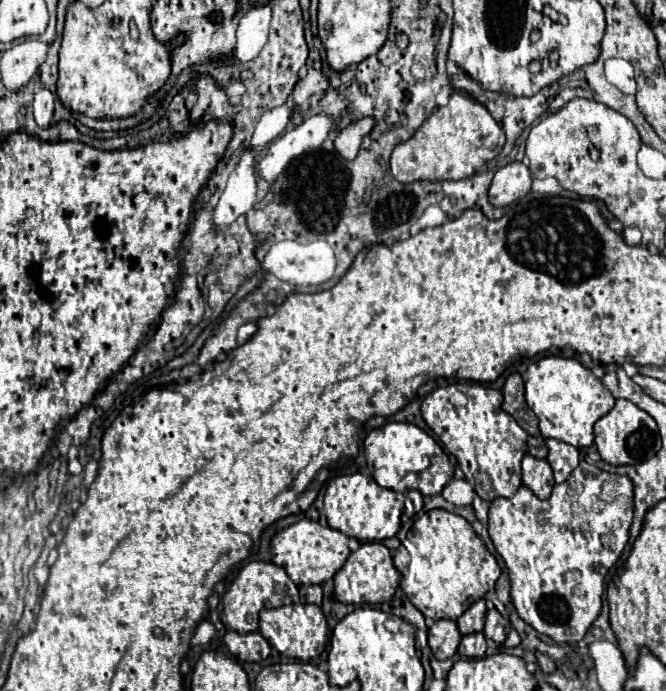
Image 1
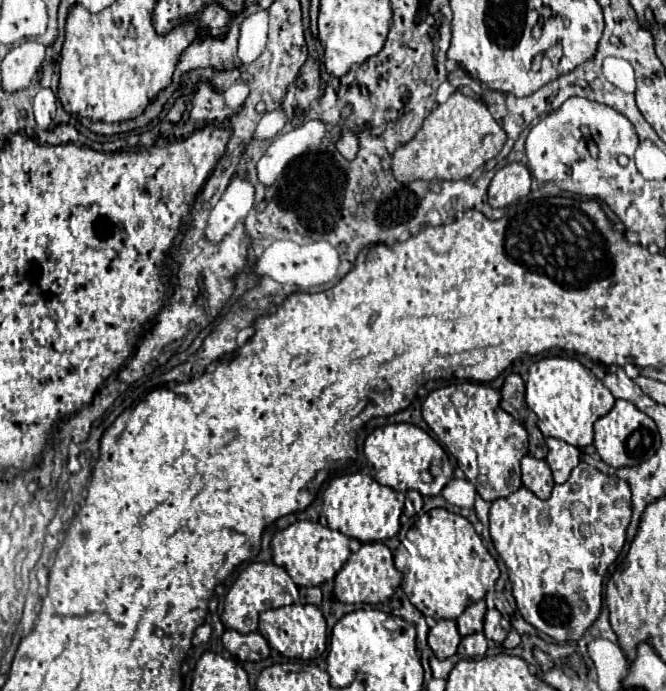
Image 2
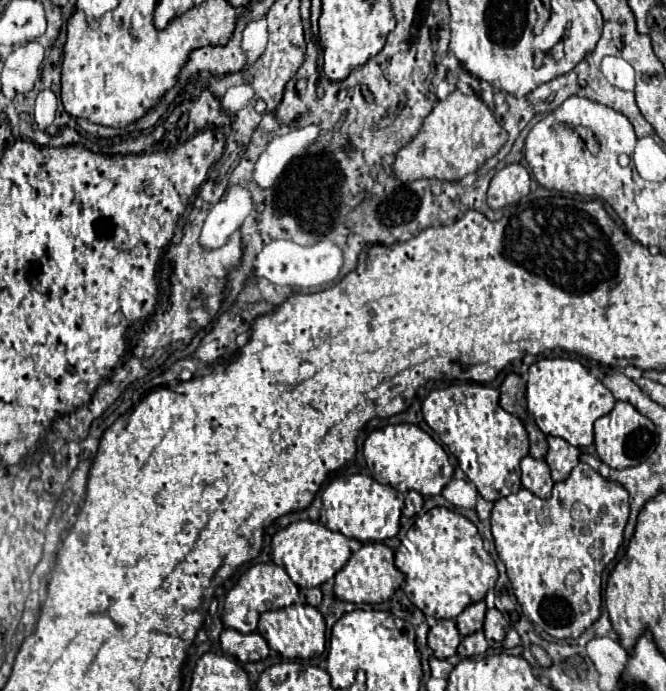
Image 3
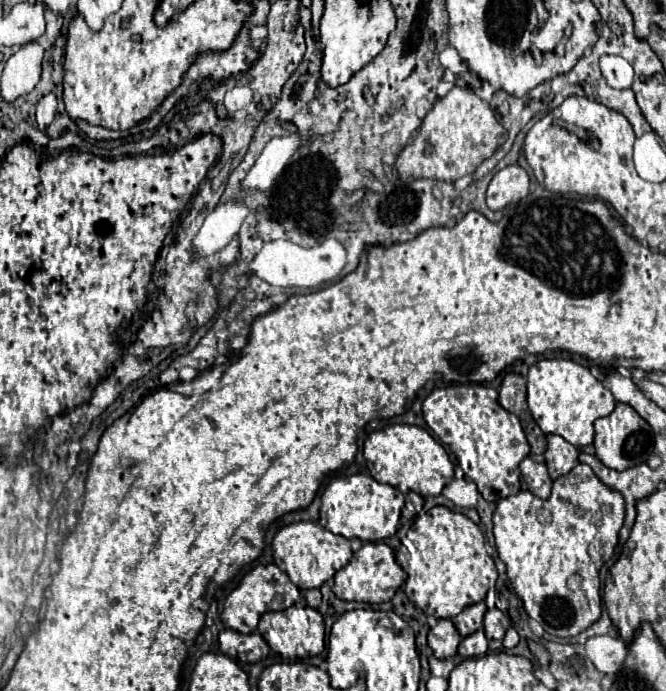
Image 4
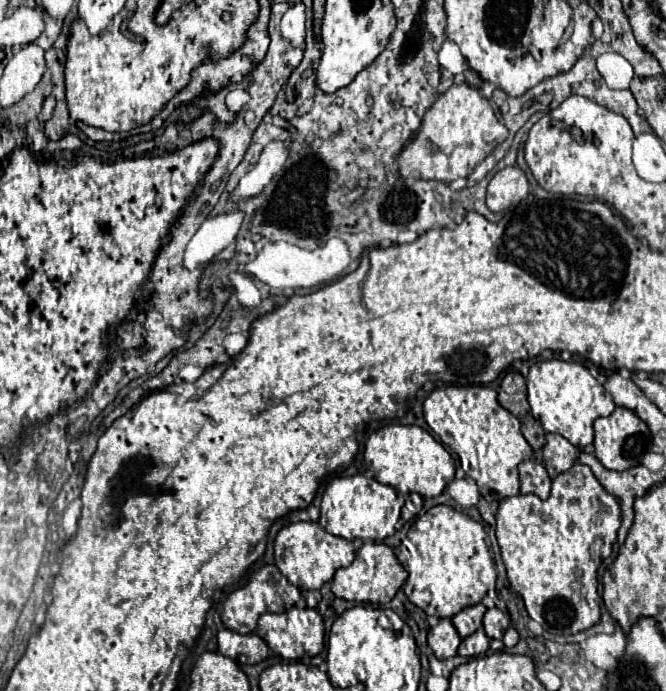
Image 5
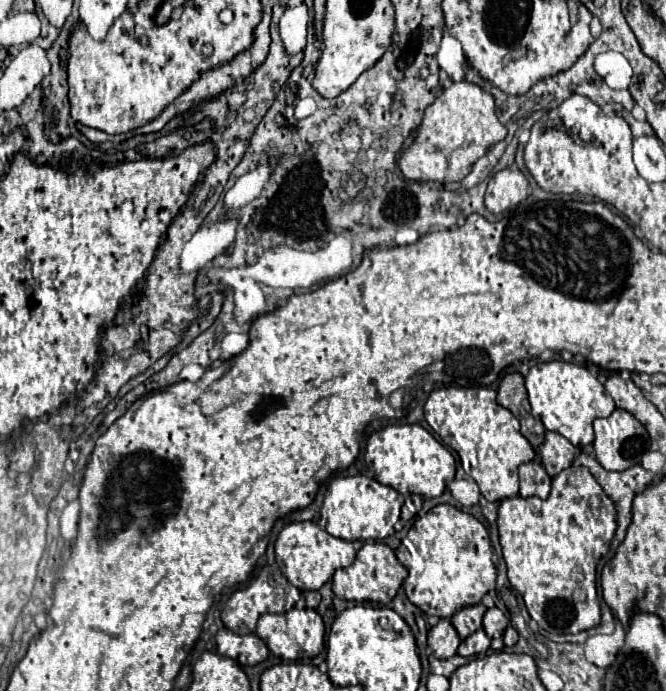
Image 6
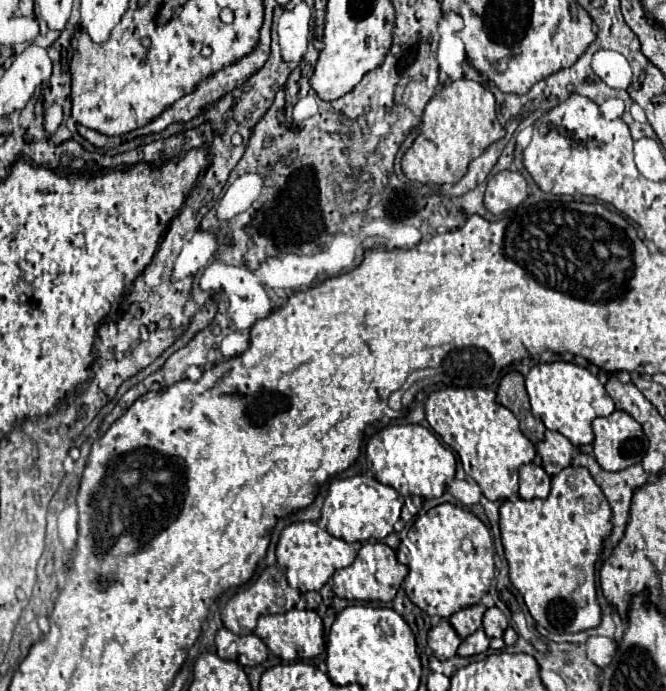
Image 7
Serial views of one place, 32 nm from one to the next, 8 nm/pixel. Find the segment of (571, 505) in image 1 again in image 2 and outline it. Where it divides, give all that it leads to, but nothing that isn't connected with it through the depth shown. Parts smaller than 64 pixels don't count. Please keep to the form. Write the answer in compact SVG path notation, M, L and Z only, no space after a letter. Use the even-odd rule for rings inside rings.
M580 462L564 484L556 484L548 500L540 500L524 486L508 498L494 500L490 536L508 568L522 618L556 642L578 642L601 612L602 580L626 544L630 518L628 482L602 474L586 462ZM582 528L590 528L590 542Z

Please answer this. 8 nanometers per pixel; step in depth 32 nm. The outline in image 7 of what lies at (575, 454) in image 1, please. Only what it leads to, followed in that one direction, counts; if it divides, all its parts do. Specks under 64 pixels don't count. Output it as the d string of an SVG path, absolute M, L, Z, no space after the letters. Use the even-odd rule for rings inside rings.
M548 430L544 434L544 440L536 444L536 452L542 456L542 468L550 476L556 476L560 470L570 466L574 446L560 432L550 432Z

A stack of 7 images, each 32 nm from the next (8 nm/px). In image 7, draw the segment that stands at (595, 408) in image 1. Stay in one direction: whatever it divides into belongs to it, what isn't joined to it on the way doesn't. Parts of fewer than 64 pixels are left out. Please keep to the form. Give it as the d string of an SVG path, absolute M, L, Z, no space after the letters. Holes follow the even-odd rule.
M548 362L536 364L526 376L526 390L532 404L532 414L544 422L548 430L556 430L566 436L574 446L592 444L592 420L598 416L610 416L614 412L614 400L606 396L604 384L590 370L572 362Z

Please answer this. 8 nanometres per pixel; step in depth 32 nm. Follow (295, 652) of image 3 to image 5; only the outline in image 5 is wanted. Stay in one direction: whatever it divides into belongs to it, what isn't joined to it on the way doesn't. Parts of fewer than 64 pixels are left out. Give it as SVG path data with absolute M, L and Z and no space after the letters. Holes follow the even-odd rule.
M292 606L290 610L280 612L280 614L266 612L258 620L256 634L264 638L264 642L272 648L272 652L282 656L284 660L300 660L304 656L318 656L324 650L324 620L312 608Z

